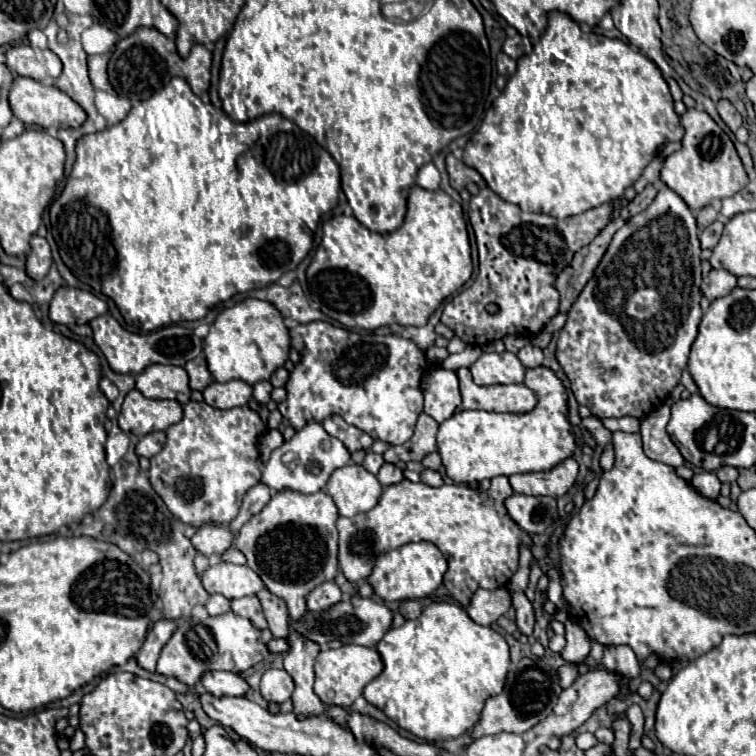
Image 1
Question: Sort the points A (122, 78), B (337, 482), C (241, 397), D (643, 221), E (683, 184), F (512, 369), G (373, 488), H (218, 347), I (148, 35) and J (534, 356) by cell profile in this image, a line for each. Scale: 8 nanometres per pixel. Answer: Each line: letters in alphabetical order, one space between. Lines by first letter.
A I
B G
C
D
E
F
H
J

